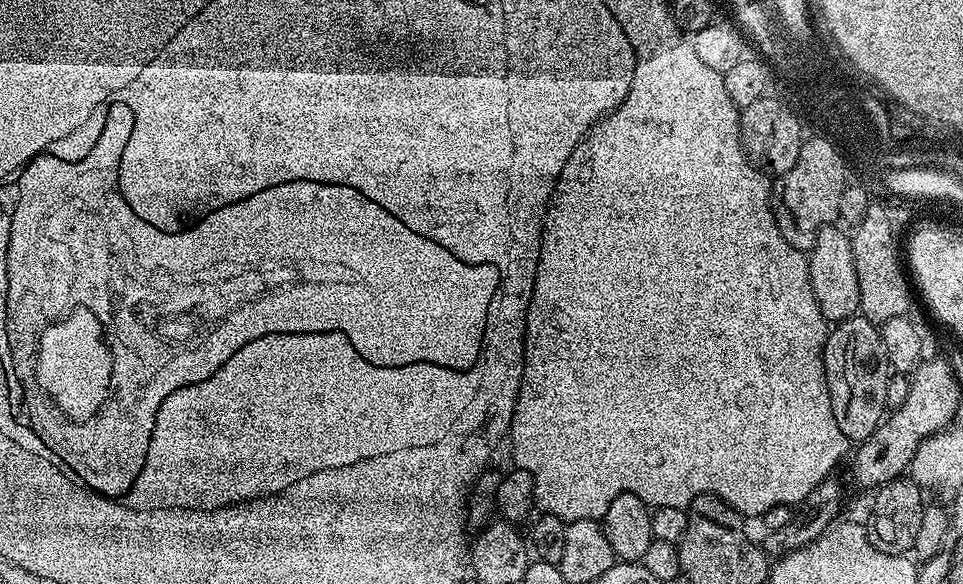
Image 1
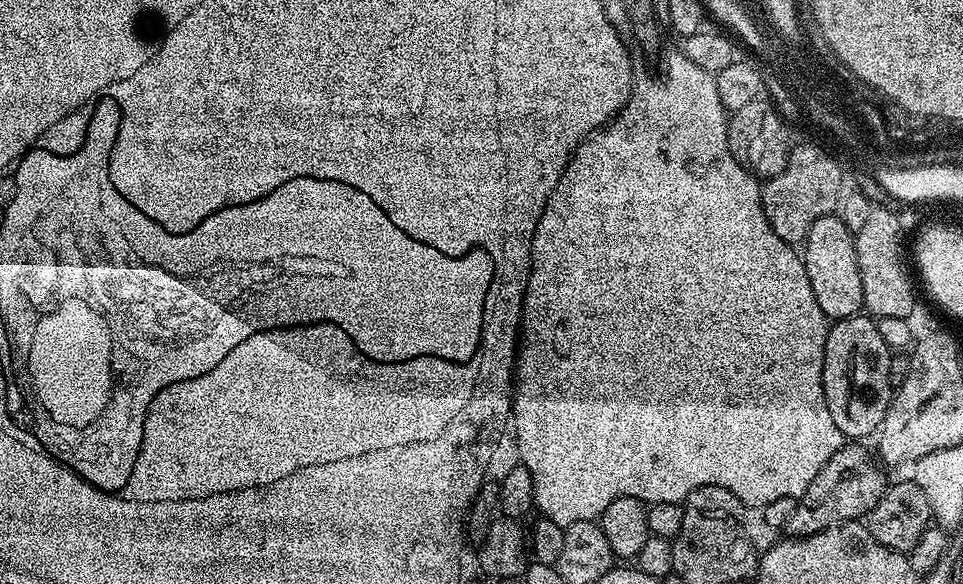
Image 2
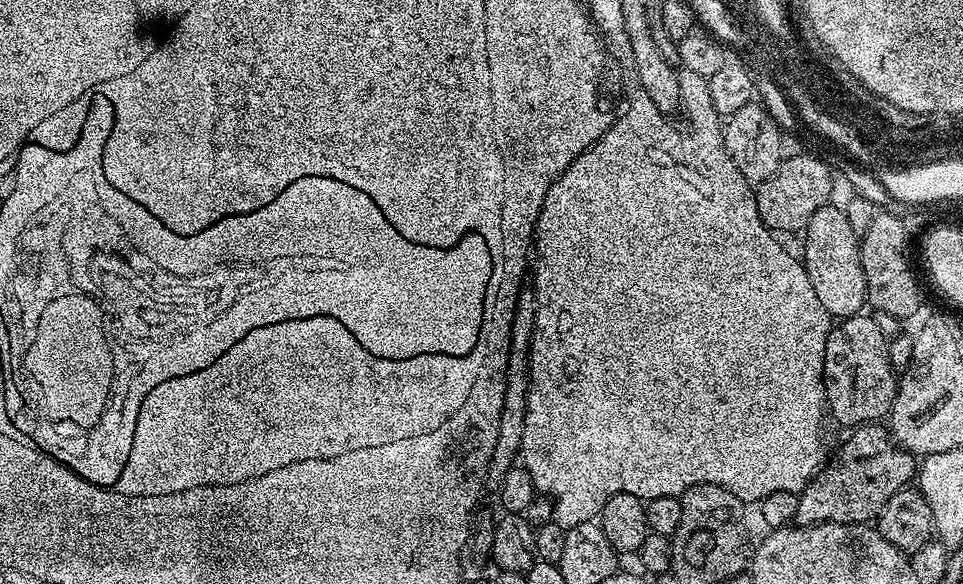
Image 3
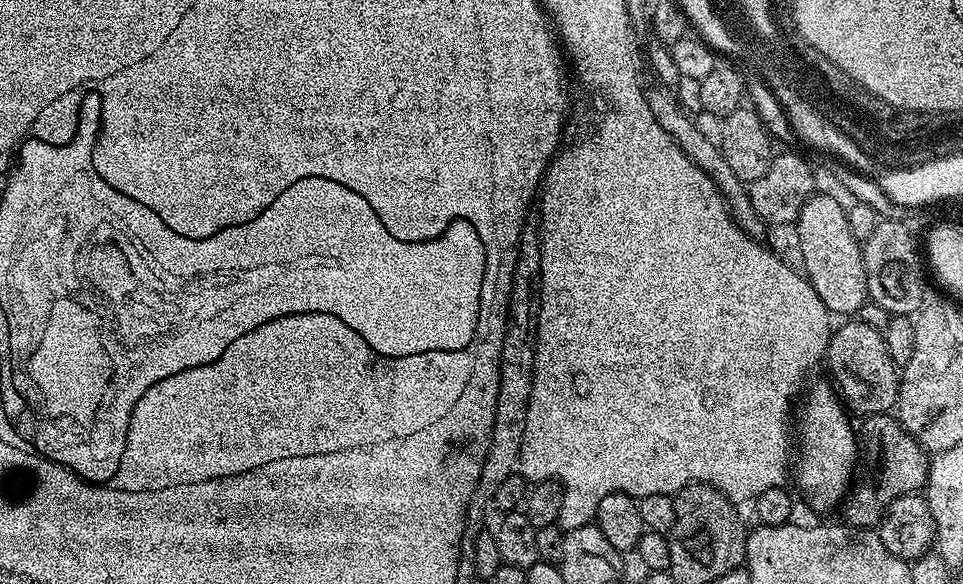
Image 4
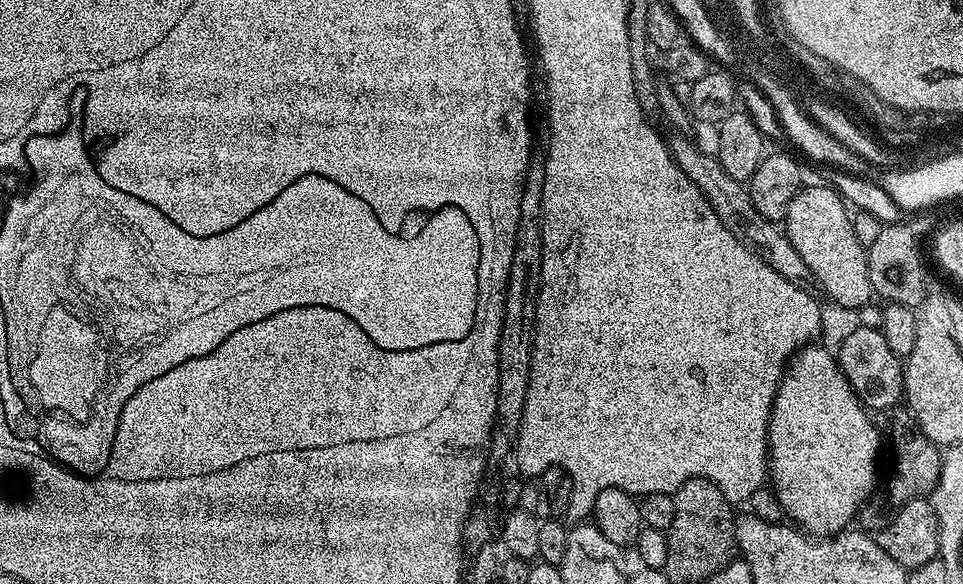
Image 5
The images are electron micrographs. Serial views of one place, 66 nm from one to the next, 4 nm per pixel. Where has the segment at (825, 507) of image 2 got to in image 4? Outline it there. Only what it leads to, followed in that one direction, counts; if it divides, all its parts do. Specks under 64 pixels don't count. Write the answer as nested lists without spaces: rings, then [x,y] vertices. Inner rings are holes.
[[[895,415],[870,416],[863,423],[865,430],[870,435],[876,436],[877,442],[880,443],[880,461],[876,464],[876,488],[857,483],[843,501],[842,509],[844,508],[843,519],[851,528],[872,530],[883,520],[885,511],[888,505],[894,502],[894,498],[919,493],[927,485],[930,456],[926,449],[900,425]]]

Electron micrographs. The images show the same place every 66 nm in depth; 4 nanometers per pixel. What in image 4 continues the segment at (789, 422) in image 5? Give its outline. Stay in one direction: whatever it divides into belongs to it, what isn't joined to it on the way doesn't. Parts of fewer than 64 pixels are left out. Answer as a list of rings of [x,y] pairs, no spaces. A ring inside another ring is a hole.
[[[831,383],[816,384],[807,389],[803,397],[804,409],[800,412],[800,457],[794,460],[794,480],[800,483],[804,496],[816,508],[828,508],[831,504],[839,505],[853,487],[852,471],[856,468],[856,432],[852,429],[850,413],[844,407],[835,387]]]

